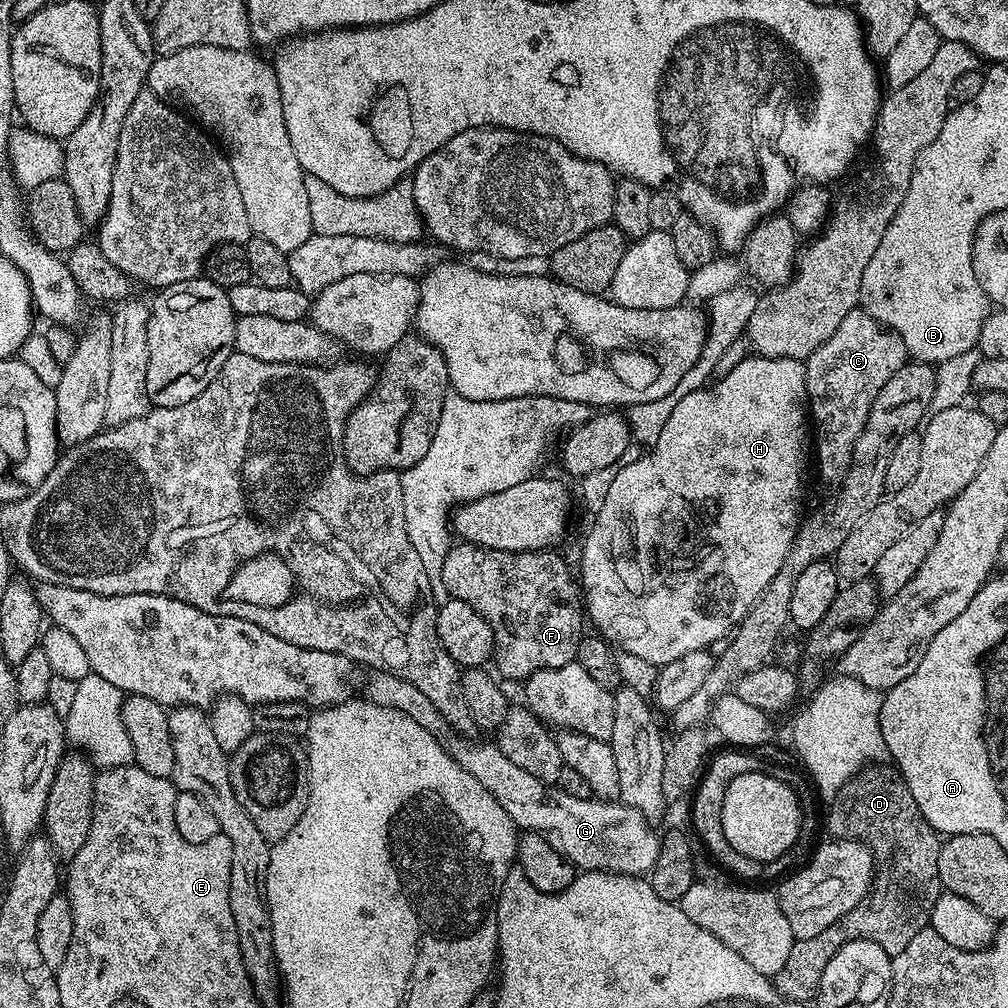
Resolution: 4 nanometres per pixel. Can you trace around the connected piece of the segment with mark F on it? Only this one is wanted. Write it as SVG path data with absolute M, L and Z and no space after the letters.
M460 542L446 554L446 562L442 562L442 582L449 597L474 606L474 610L478 610L478 614L490 622L496 643L494 665L508 680L524 682L543 668L557 668L573 663L578 642L586 634L586 607L577 577L573 569L572 572L568 569L567 562L556 554L552 550L503 552Z

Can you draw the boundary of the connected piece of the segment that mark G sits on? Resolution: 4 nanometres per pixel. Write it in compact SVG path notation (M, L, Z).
M376 670L371 675L367 699L373 700L378 706L402 710L402 714L414 718L422 730L430 730L430 734L434 734L436 741L462 766L462 770L474 774L474 778L478 778L478 782L482 782L482 786L494 794L498 806L510 814L517 829L546 838L546 842L550 842L550 846L554 846L554 850L558 850L558 854L573 869L638 877L651 873L652 867L658 862L662 836L659 831L656 833L652 829L655 827L645 816L638 814L638 810L616 800L574 798L574 794L566 794L563 788L544 783L534 774L514 766L495 743L475 744L475 739L458 736L446 718L438 714L434 702L430 702L430 698L426 698L418 686L389 672Z

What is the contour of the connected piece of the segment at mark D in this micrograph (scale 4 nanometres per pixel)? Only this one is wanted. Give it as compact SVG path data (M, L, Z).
M872 762L861 768L839 788L829 804L832 805L828 808L827 835L837 840L862 840L868 845L873 857L879 860L876 874L872 877L872 888L864 901L854 906L854 910L847 912L838 922L834 922L834 926L822 930L822 934L796 940L786 964L776 973L774 983L780 995L801 1006L807 1005L807 1000L808 1003L815 1001L822 974L826 974L826 966L830 966L830 958L834 958L834 954L838 954L838 950L842 950L846 942L869 940L882 946L882 950L886 950L890 957L902 954L902 950L906 950L906 946L914 939L914 934L931 925L934 902L938 902L942 891L938 874L941 837L932 829L930 822L926 822L922 810L918 810L918 802L914 802L914 794L910 794L910 786L906 786L906 782L891 763Z

